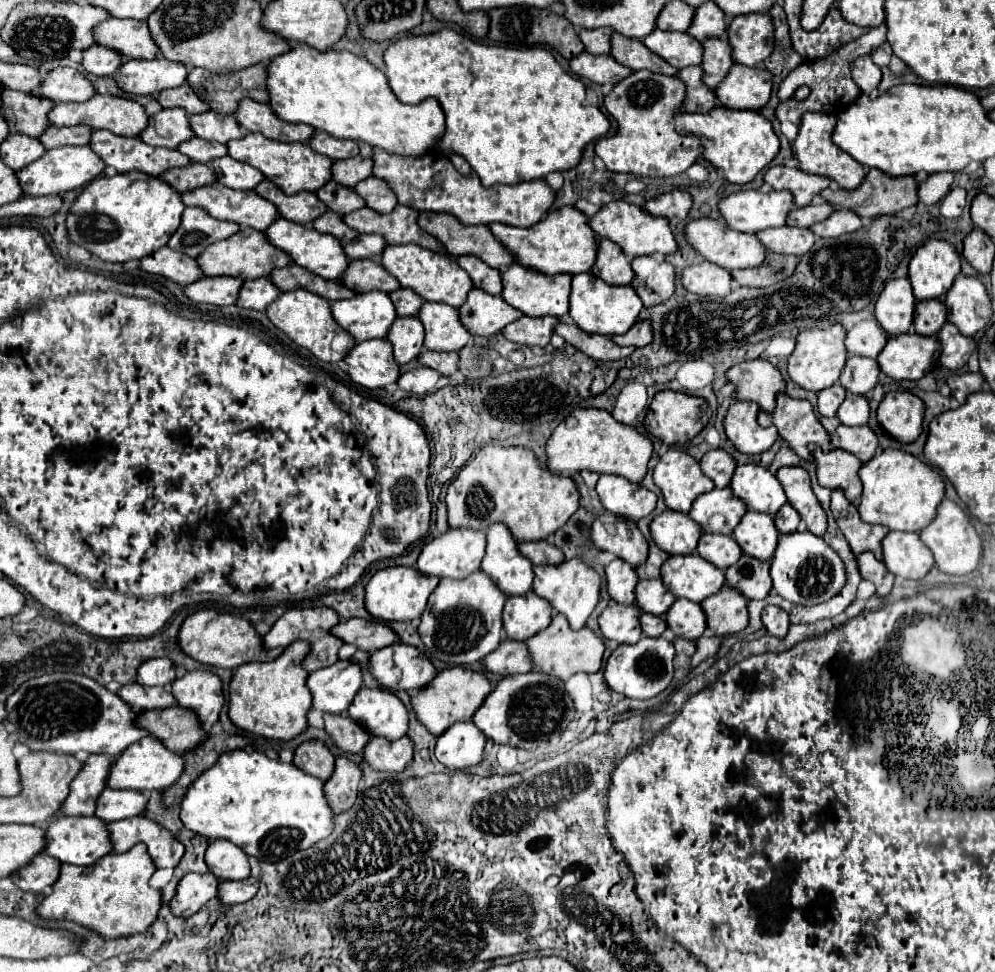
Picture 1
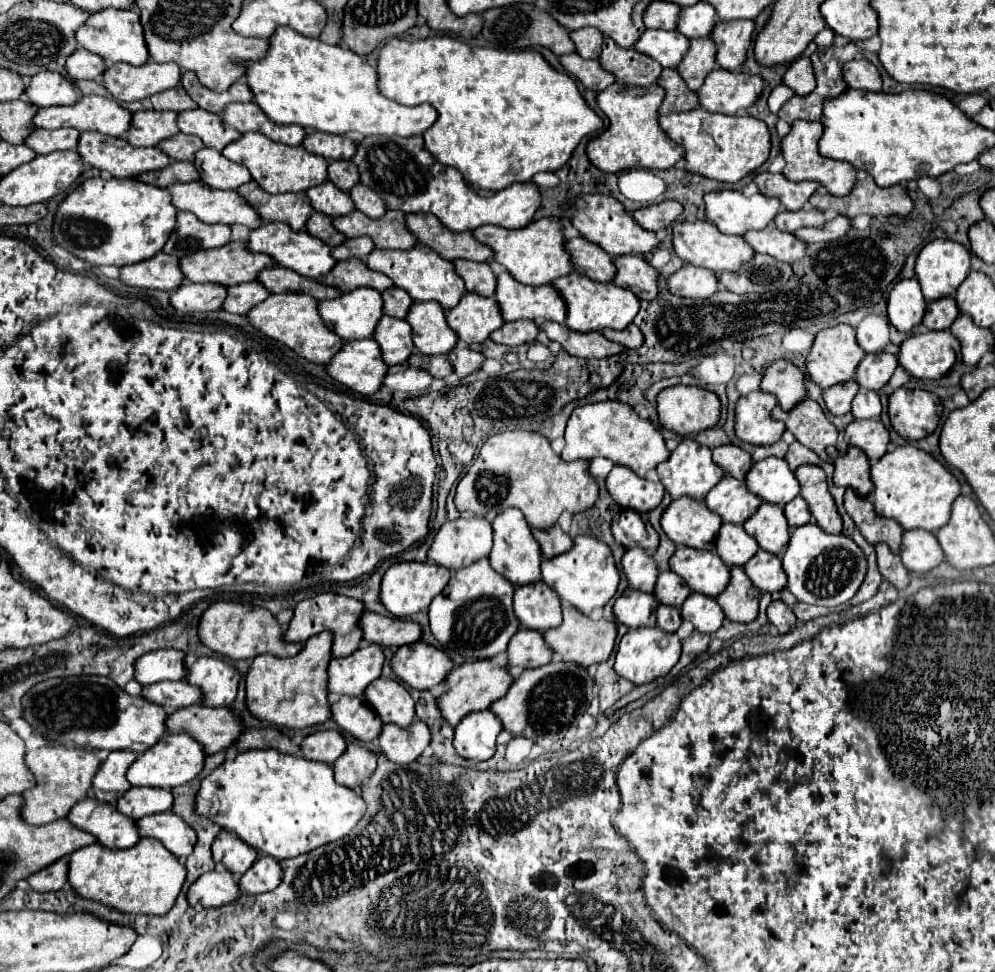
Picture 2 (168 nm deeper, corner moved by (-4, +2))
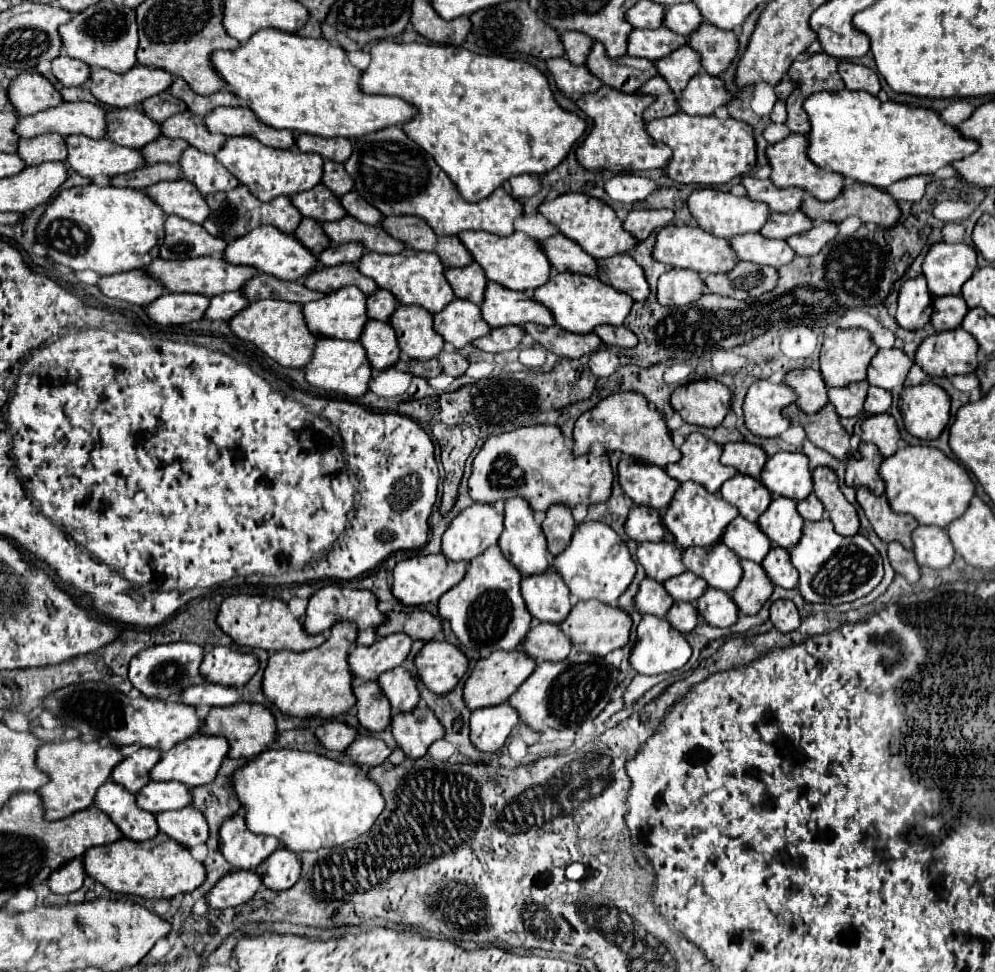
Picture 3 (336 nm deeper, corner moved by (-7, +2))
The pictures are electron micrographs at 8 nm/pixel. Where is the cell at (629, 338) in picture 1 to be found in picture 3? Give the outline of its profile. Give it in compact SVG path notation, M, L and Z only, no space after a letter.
M596 326L594 334L606 344L606 346L620 346L620 348L632 348L636 346L638 338L634 332L630 332L626 326Z

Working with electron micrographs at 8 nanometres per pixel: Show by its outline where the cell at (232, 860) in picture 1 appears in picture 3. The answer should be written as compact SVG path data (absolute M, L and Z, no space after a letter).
M234 814L224 820L218 840L224 858L240 870L256 870L256 866L278 848L276 838L250 832L242 814Z

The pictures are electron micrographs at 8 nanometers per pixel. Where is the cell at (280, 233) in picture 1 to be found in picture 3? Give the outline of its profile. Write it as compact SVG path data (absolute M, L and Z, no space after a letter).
M258 226L246 236L230 242L224 250L224 260L234 266L252 266L278 280L302 280L318 266L318 260L310 250L306 250L292 234L284 234L274 226Z

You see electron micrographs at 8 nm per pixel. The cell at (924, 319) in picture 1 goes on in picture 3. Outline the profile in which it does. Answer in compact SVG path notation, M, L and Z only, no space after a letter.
M950 296L950 298L936 298L934 300L934 314L932 314L932 326L936 332L942 330L954 330L962 324L964 316L968 312L968 304L962 296Z

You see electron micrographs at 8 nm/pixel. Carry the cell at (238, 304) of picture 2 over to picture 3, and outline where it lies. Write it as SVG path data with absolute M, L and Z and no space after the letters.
M228 292L228 294L220 294L214 296L210 300L210 306L206 308L204 318L206 320L230 320L232 316L236 316L244 306L246 306L246 298L240 292Z

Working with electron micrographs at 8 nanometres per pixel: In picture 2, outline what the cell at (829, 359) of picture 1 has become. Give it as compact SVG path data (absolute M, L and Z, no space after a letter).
M837 324L833 328L825 328L821 332L817 332L815 342L811 346L811 352L805 360L807 366L807 374L809 378L821 386L821 388L829 388L841 382L847 382L853 378L855 368L859 364L859 360L865 356L865 352L859 348L857 340L855 340L855 328L847 326L847 324Z

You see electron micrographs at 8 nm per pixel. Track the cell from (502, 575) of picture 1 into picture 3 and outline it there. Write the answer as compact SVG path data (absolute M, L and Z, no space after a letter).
M516 496L506 500L506 512L504 512L504 532L498 540L502 552L508 556L508 560L522 572L522 576L530 576L530 574L538 574L542 570L546 570L548 560L546 560L546 538L544 532L540 528L540 524L536 524L534 520L534 510L530 508L530 504L526 502L526 498Z

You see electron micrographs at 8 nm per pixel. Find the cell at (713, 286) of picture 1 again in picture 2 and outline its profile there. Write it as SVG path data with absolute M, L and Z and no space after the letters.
M685 264L669 278L669 290L685 298L709 298L719 290L719 280L713 270Z

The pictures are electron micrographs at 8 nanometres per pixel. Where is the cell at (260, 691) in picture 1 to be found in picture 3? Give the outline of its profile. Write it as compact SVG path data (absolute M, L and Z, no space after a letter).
M342 620L336 622L330 630L330 638L308 652L276 652L270 656L268 666L264 670L264 696L274 702L284 714L290 716L320 716L320 718L336 718L348 712L354 706L352 692L352 676L348 666L350 648L356 646L358 628L354 622Z

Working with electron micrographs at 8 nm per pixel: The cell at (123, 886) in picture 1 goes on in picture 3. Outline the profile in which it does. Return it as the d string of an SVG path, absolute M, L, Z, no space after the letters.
M158 832L154 838L144 842L122 838L106 846L94 846L86 850L84 866L86 866L86 874L96 882L104 884L108 890L146 900L174 898L178 894L196 890L206 880L204 864L196 862L190 856L190 850L178 846L178 842L174 842L170 836L162 832Z

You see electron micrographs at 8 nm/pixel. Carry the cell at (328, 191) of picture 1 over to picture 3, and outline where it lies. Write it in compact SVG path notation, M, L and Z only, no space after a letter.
M322 184L314 186L312 190L298 192L292 198L292 204L300 210L302 216L318 220L318 222L330 222L330 220L340 220L346 212L336 200L336 196Z

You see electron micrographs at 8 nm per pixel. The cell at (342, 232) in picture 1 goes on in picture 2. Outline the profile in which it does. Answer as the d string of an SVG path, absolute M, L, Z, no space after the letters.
M319 212L311 214L311 218L307 220L305 230L309 234L321 238L331 248L335 248L335 246L339 246L347 240L347 238L343 238L343 234L339 234L339 230L335 230L335 226L331 226L331 218L327 218L327 214L319 214Z

